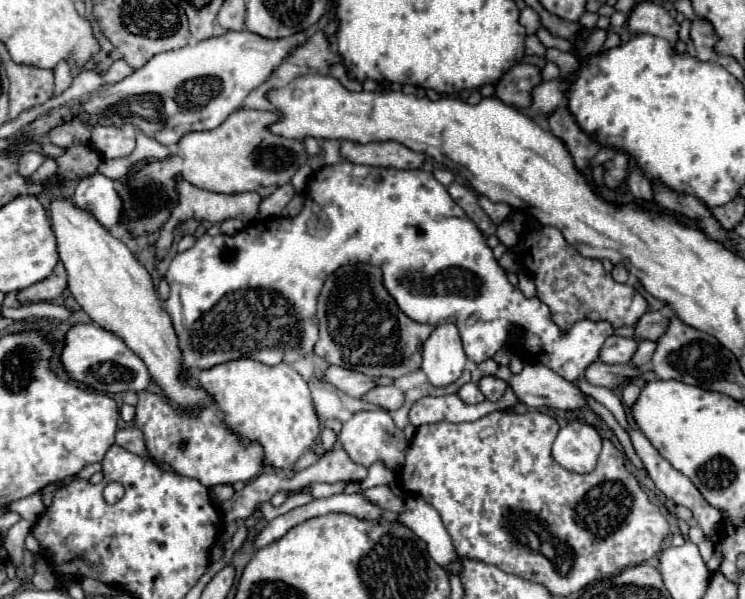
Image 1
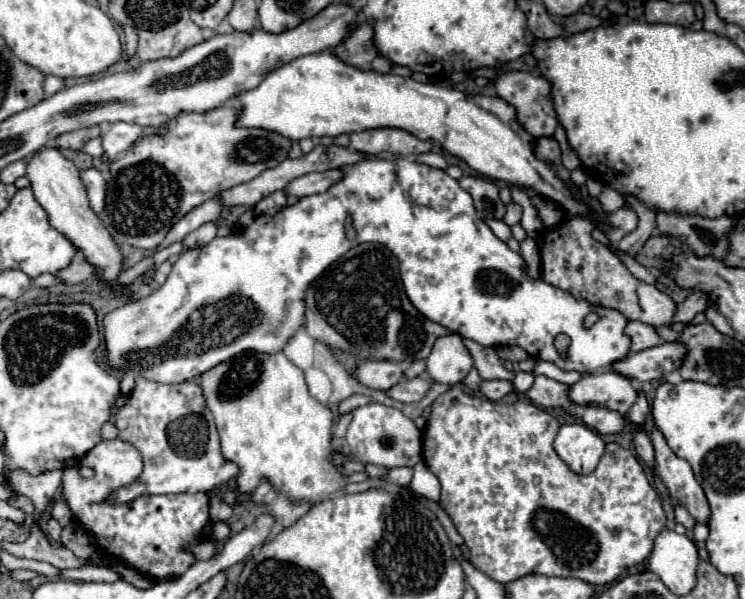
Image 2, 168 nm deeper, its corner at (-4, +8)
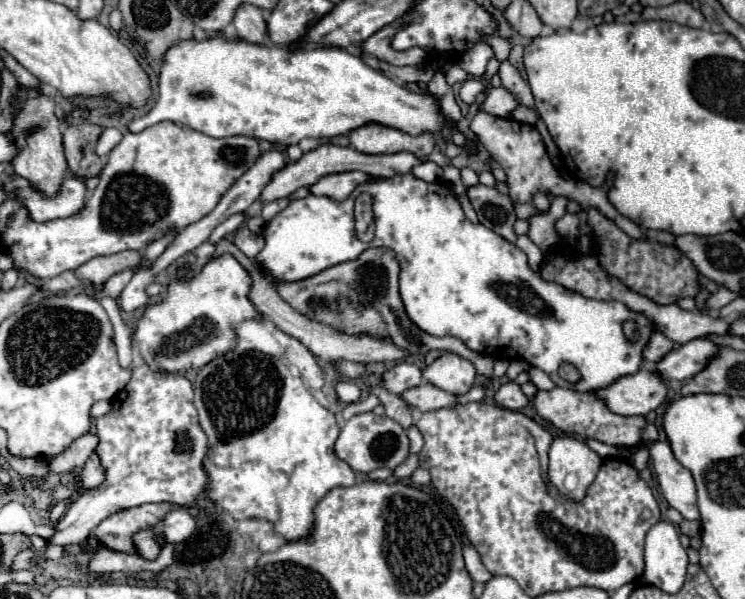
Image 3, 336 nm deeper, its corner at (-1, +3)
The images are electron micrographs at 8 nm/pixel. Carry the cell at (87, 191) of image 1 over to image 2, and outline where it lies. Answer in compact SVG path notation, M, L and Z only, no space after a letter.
M85 169L81 171L81 181L87 189L89 207L99 215L101 209L105 209L105 179L97 169Z

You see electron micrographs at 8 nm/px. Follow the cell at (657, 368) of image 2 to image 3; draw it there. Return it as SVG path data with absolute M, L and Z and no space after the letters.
M706 338L686 342L656 362L656 374L662 374L664 382L688 380L698 374L716 352L718 346Z

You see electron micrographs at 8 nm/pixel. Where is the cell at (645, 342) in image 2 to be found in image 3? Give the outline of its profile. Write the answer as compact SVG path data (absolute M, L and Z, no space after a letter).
M654 330L654 334L650 336L648 344L646 344L646 350L642 350L642 356L644 360L648 362L658 362L662 356L666 356L670 350L674 348L674 342L670 342L662 332Z

